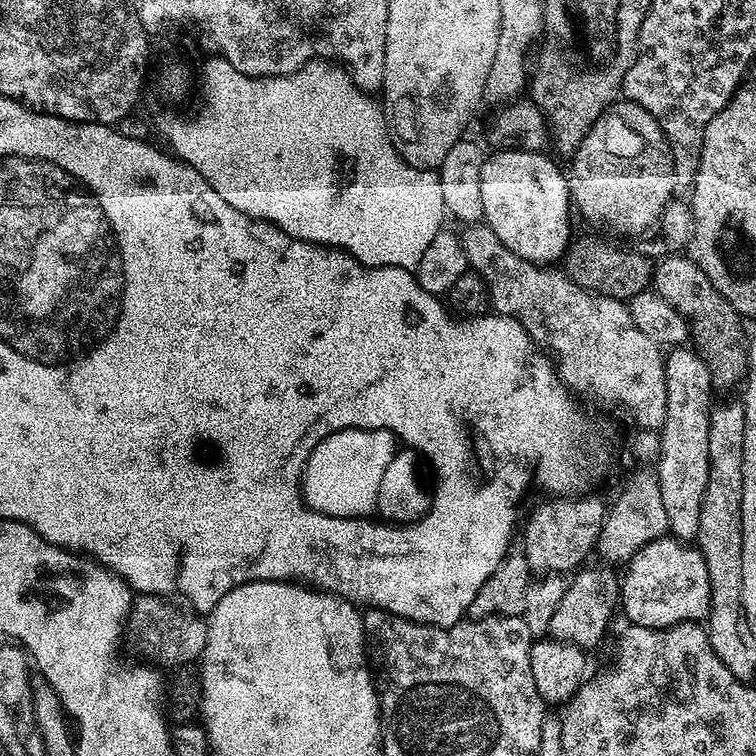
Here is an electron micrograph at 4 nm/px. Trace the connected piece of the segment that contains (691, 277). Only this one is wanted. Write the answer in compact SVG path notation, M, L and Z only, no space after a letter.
M687 254L659 257L652 270L651 287L663 300L670 302L670 306L674 306L676 312L680 312L690 321L691 343L702 358L702 362L706 364L706 370L710 372L713 389L732 388L736 383L737 387L748 375L748 336L746 331L744 332L745 321L734 310L734 306L730 306L730 302L726 302L726 298L722 298L722 294L718 294L714 286L710 286L706 274L698 270L698 266Z

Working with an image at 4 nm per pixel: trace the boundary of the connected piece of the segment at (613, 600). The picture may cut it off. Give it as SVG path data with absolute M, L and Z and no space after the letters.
M611 567L579 569L567 581L567 588L562 594L562 600L555 607L554 616L550 620L547 635L554 640L577 644L579 648L591 650L608 630L612 622L612 615L618 612L618 597L620 594L620 580Z

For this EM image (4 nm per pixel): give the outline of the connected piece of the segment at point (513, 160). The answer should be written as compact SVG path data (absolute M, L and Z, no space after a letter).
M496 150L485 159L480 177L483 223L498 234L498 242L532 264L552 266L555 260L563 261L574 236L574 209L568 194L568 177L562 168L544 152Z

